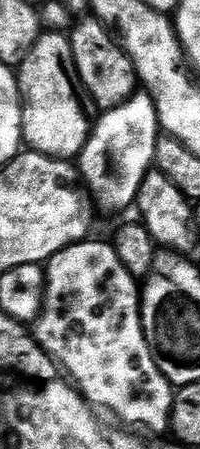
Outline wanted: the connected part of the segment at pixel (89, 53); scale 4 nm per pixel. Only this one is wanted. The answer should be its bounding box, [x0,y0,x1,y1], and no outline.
[69,20,135,111]

